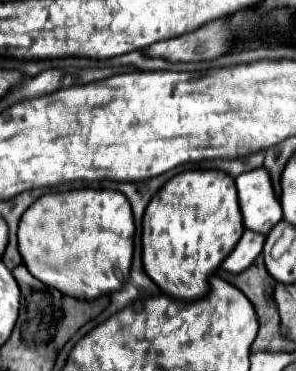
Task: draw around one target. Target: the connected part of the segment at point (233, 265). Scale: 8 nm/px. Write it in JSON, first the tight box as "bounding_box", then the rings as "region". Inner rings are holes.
{"bounding_box":[220,230,266,274],"region":[[[246,230],[244,236],[240,238],[240,242],[236,244],[236,248],[230,252],[230,256],[222,262],[220,268],[226,272],[232,272],[232,274],[244,272],[256,260],[256,256],[262,252],[264,240],[266,240],[266,236]]]}

